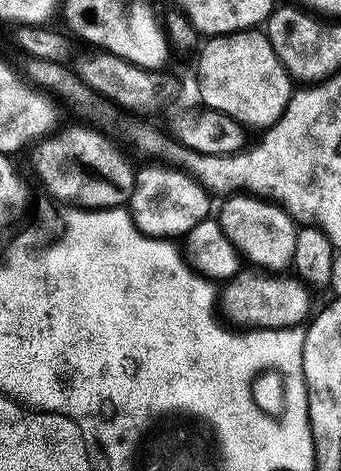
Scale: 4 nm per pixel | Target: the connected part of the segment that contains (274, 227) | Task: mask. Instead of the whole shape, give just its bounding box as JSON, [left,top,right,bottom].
[218,193,298,272]

